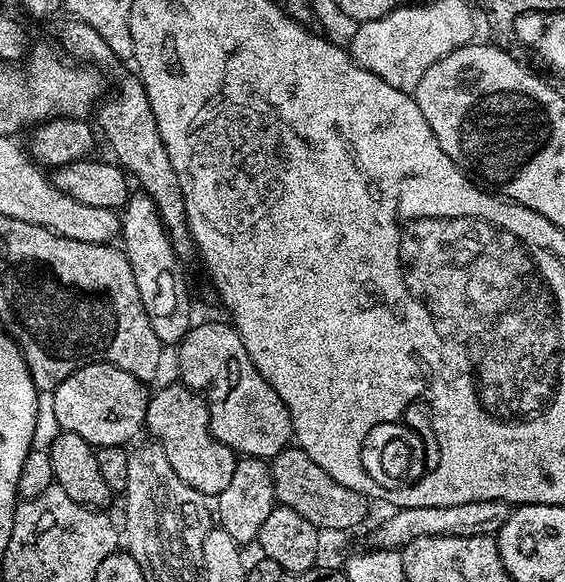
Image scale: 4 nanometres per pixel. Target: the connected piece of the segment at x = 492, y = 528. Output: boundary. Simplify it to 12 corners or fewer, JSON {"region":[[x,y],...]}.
{"region":[[503,501],[407,507],[381,523],[376,546],[403,549],[428,535],[496,536]]}

